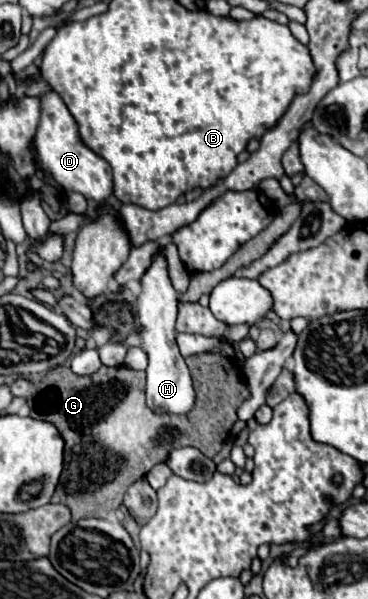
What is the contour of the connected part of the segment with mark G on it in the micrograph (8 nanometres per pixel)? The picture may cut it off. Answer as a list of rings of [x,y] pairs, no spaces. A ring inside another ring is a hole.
[[[199,353],[195,357],[187,359],[187,365],[191,369],[193,387],[197,393],[195,407],[187,415],[159,415],[151,411],[145,405],[145,371],[133,371],[125,365],[119,367],[101,367],[97,373],[79,377],[75,375],[67,365],[51,369],[29,393],[27,401],[31,407],[31,417],[41,421],[51,421],[55,425],[65,441],[63,447],[63,473],[59,477],[59,485],[55,489],[55,495],[51,497],[51,503],[63,503],[71,509],[73,521],[79,521],[83,517],[95,517],[105,519],[109,511],[115,511],[121,501],[125,489],[135,483],[137,479],[145,477],[147,471],[163,463],[171,449],[177,447],[197,447],[207,457],[215,457],[223,445],[223,441],[229,437],[233,423],[237,421],[237,409],[247,397],[251,397],[245,383],[241,383],[239,367],[221,355],[213,353]]]

